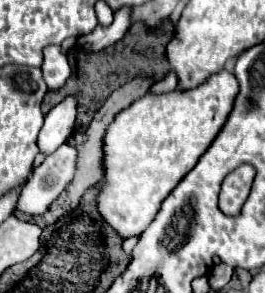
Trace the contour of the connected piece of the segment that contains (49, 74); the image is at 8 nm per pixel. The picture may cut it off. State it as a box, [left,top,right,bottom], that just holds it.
[43,44,71,88]

